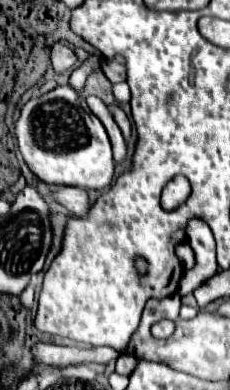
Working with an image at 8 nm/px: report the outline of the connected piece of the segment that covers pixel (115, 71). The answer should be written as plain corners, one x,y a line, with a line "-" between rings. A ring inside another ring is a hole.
122,57
102,59
102,69
104,69
104,75
110,79
110,83
126,81
126,65

